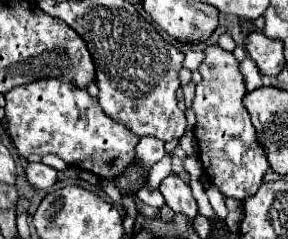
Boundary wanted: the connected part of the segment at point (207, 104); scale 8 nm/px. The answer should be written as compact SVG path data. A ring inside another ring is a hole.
M207 46L203 52L205 60L199 66L203 82L197 84L191 104L197 118L195 140L199 146L199 160L211 184L217 186L225 198L245 200L259 190L263 176L269 170L269 162L257 142L251 118L241 102L247 90L239 72L239 62L231 52L219 46Z

